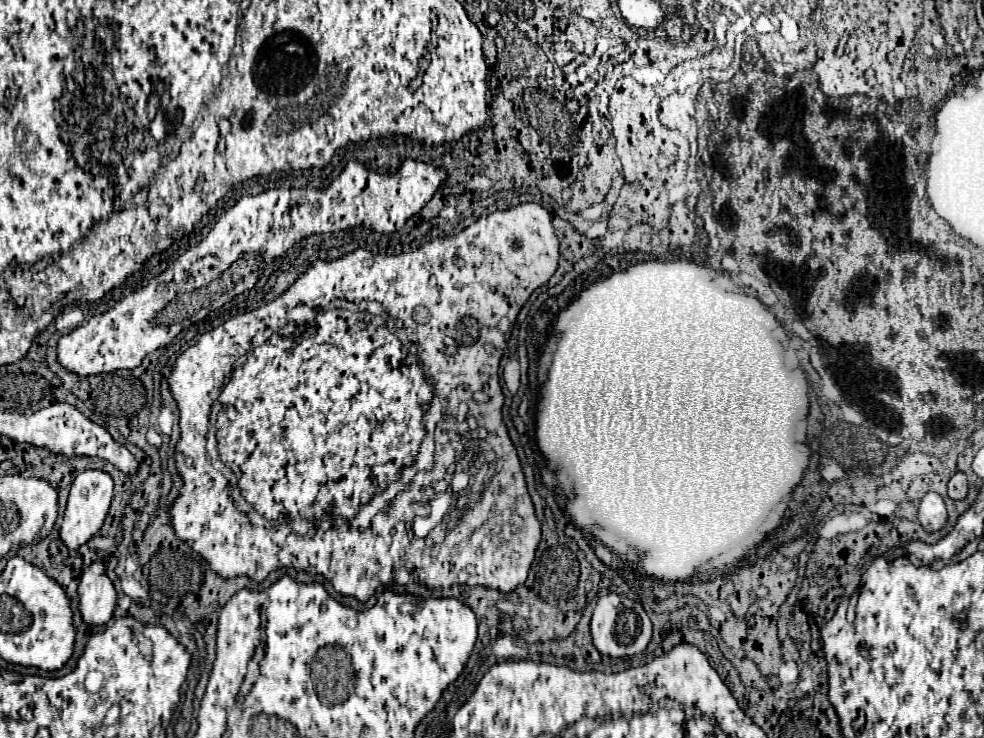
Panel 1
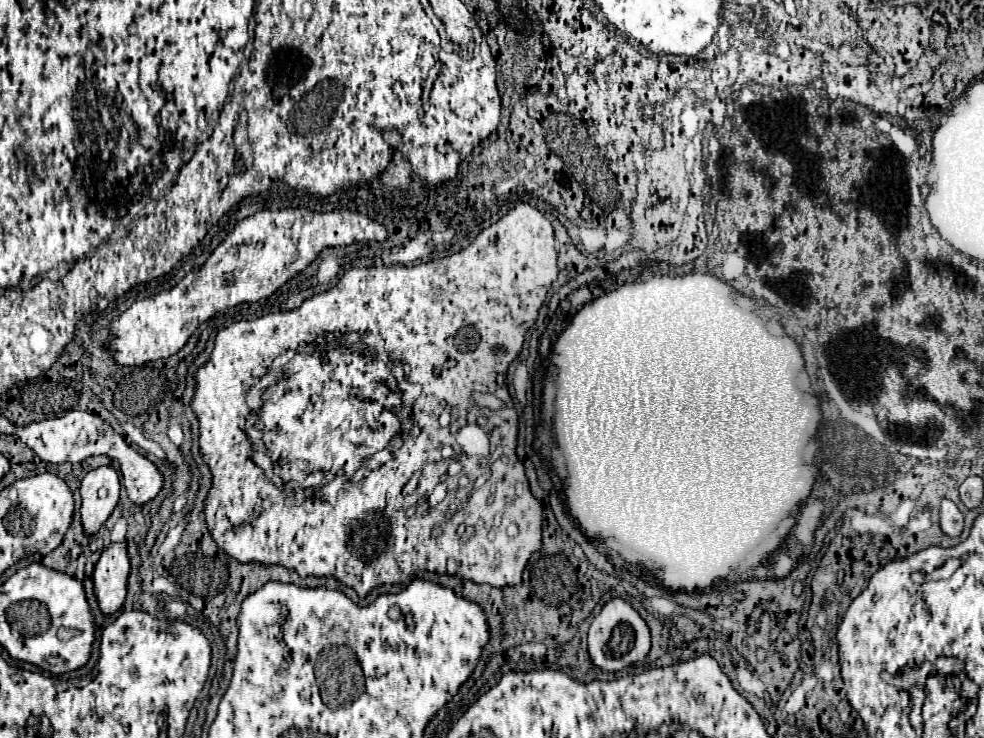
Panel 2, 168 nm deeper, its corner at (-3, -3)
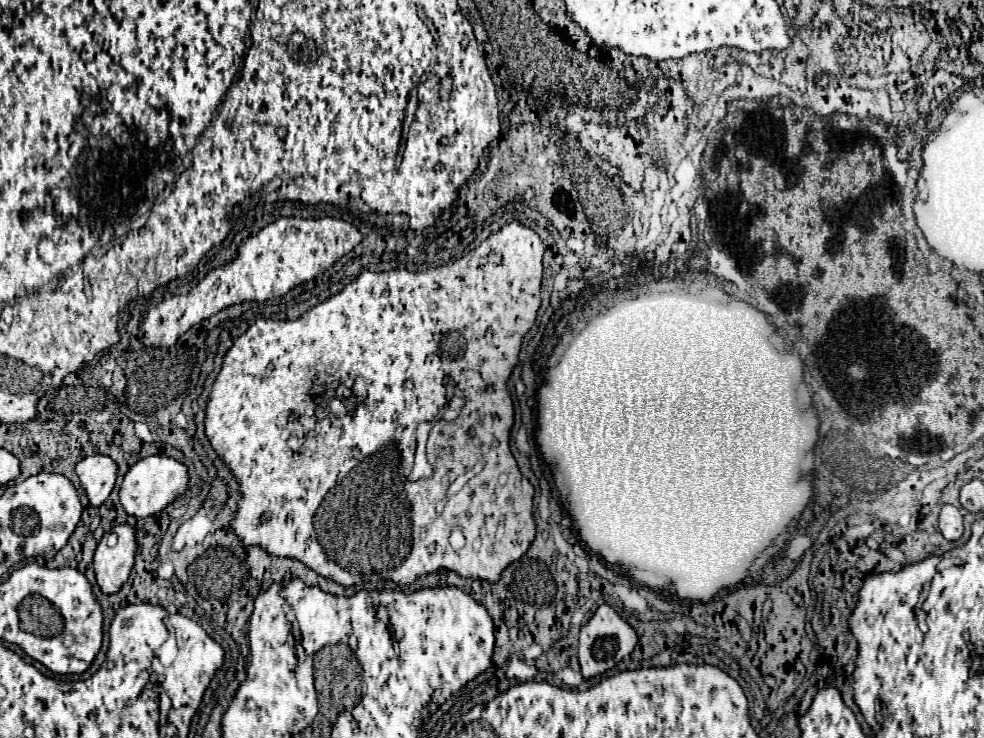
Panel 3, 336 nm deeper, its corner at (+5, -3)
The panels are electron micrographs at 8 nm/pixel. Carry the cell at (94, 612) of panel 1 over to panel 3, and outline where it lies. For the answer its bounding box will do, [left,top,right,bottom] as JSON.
[93,524,135,594]

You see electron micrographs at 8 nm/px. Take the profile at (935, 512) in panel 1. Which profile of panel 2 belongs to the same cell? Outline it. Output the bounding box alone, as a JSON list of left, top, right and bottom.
[941,500,963,538]

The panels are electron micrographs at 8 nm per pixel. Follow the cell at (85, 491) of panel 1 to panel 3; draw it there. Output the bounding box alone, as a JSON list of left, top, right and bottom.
[75,454,117,508]

